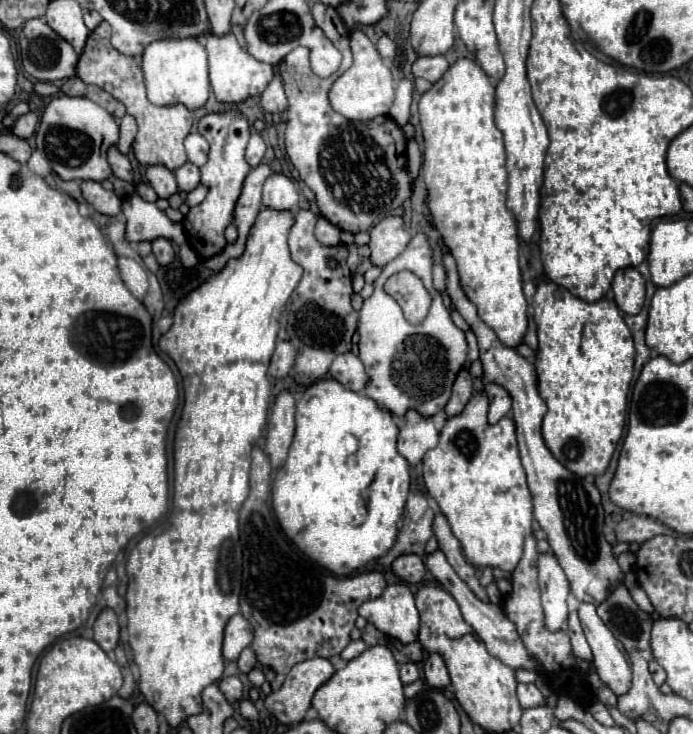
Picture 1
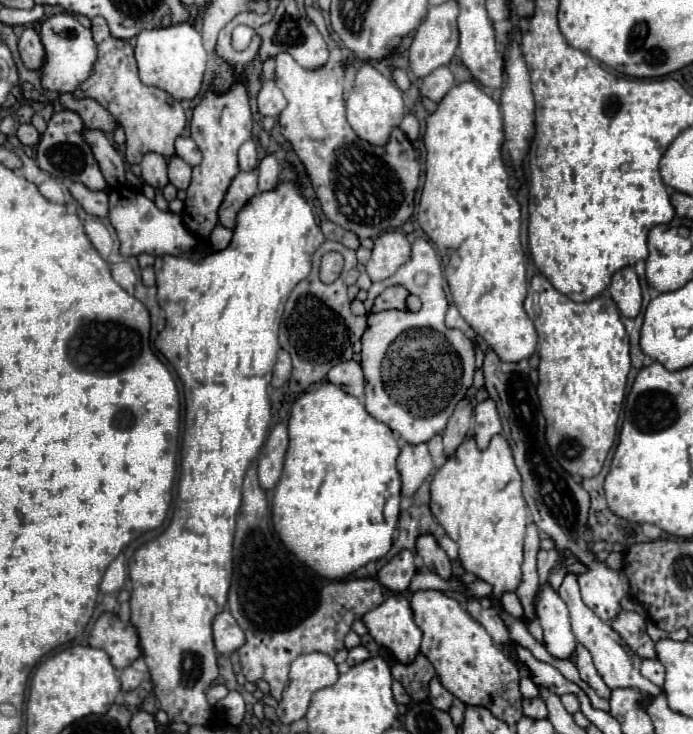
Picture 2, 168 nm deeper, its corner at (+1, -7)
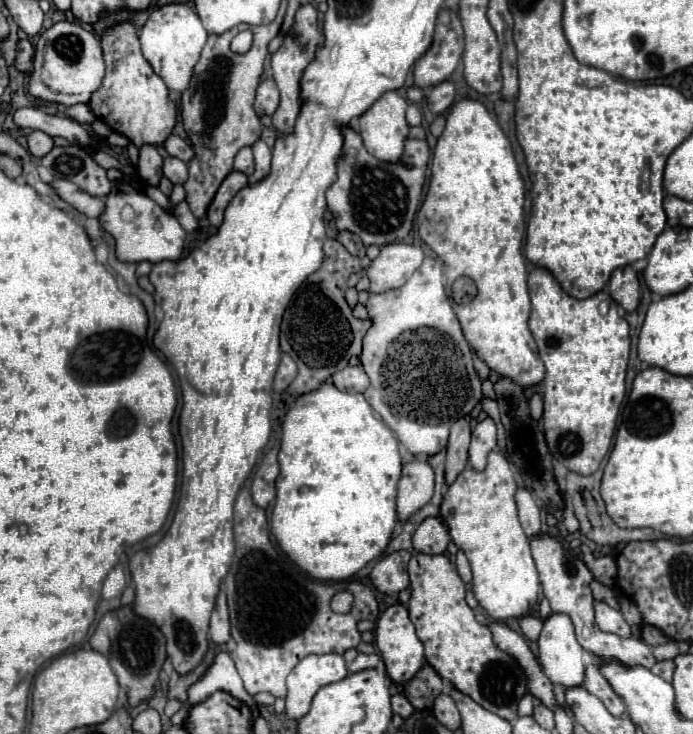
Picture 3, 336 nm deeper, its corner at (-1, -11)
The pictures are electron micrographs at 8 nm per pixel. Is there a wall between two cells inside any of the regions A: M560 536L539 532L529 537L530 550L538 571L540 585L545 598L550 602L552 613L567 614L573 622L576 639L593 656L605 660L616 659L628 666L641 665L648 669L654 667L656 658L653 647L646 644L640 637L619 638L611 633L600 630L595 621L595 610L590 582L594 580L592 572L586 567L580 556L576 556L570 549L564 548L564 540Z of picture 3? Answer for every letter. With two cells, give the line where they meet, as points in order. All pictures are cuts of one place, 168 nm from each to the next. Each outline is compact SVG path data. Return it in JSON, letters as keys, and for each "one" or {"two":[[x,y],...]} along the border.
{"A":"one"}

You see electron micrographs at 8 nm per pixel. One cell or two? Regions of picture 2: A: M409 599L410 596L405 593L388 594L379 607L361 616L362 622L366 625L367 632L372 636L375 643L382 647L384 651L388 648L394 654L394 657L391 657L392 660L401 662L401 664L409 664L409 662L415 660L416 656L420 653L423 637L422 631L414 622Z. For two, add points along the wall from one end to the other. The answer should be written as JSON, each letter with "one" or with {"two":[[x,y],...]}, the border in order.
{"A":"one"}

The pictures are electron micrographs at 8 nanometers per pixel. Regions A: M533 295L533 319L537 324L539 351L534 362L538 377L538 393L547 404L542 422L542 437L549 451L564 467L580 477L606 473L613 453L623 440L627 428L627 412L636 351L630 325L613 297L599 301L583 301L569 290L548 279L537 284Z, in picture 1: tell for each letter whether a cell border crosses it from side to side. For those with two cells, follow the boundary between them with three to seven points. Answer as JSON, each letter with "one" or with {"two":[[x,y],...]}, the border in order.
{"A":"one"}

